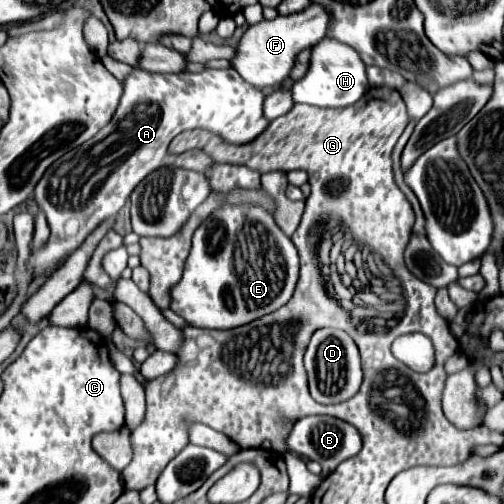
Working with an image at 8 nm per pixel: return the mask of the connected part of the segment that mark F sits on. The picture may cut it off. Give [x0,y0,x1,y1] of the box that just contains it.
[232,3,330,89]

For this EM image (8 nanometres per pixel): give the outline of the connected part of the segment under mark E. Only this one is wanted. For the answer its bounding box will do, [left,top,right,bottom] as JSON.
[170,205,298,329]

